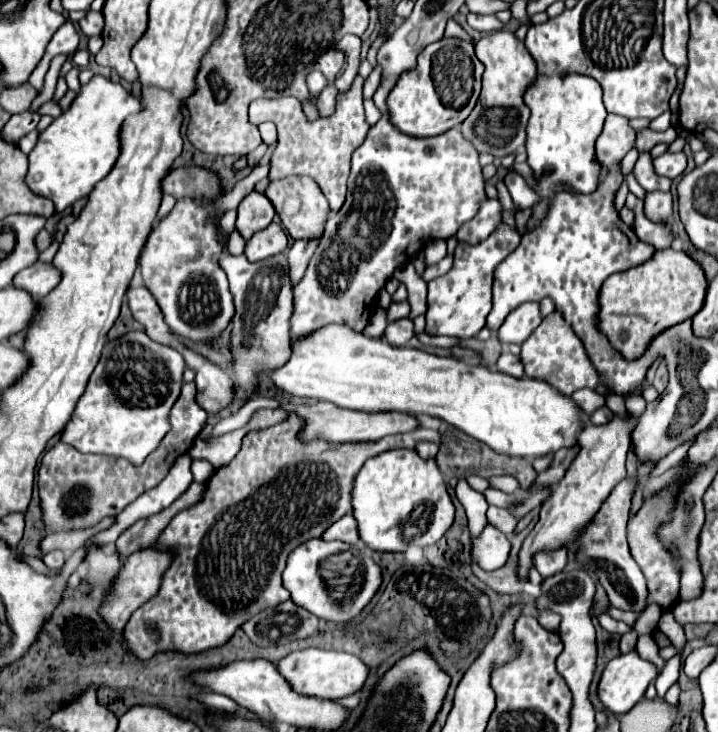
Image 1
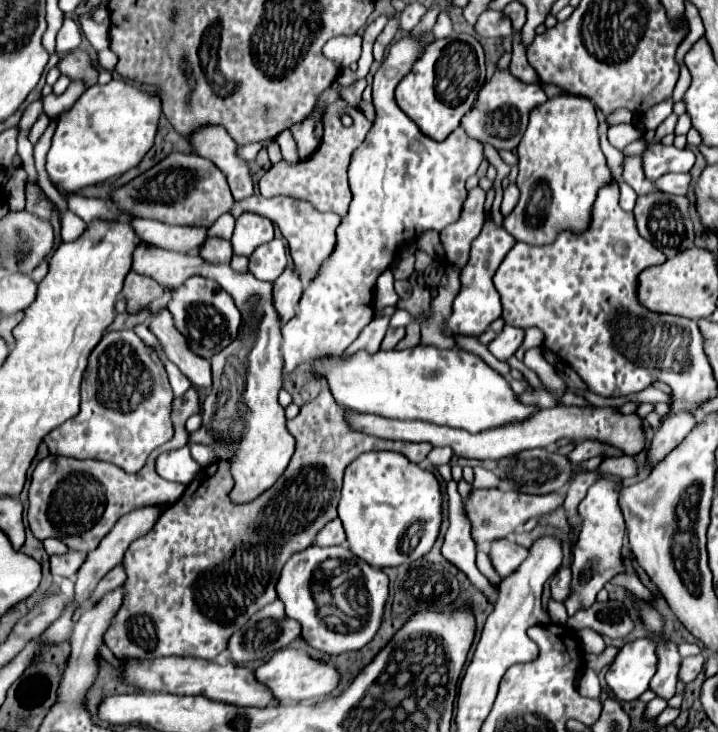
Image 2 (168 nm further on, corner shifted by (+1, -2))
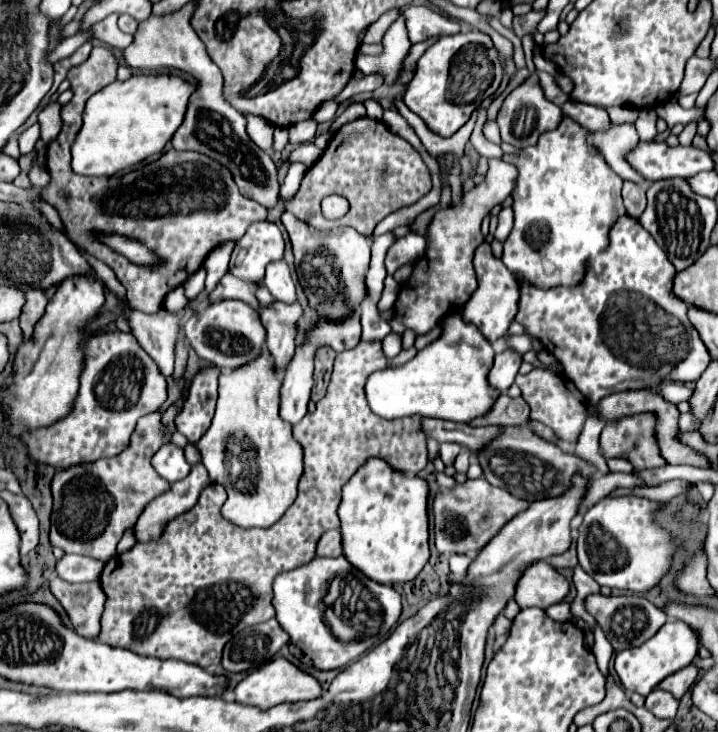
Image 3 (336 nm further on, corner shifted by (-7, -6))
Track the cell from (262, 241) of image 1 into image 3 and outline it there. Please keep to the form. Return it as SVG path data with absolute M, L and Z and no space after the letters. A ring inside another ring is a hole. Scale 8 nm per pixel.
M284 260L274 262L272 266L268 266L266 278L264 278L264 286L272 292L272 296L278 302L284 302L284 304L294 304L296 302L294 282L290 278L290 270L288 270Z

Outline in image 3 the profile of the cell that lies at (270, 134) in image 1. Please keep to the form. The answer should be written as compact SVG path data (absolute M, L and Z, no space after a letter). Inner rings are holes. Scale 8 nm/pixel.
M313 142L304 143L292 152L289 162L304 162L304 164L312 166L320 158L320 154L323 154L323 150L316 148Z

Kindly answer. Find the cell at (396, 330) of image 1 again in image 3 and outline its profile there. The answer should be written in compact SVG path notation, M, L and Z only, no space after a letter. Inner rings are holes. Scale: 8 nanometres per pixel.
M388 334L384 340L382 340L382 350L384 350L384 356L388 360L392 360L396 354L400 354L402 350L402 338L398 334Z

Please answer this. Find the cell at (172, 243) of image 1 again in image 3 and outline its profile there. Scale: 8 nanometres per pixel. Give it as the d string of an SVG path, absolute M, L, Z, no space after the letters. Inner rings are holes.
M222 300L206 306L202 312L186 320L184 332L188 344L194 348L194 352L200 358L228 370L236 370L256 360L262 354L264 340L266 340L266 330L260 322L260 316L256 314L256 310L252 310L250 304L240 300Z

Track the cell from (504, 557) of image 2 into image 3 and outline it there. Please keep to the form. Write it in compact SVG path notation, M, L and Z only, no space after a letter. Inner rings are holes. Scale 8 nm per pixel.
M534 562L520 578L514 600L520 608L548 608L562 602L570 592L568 580L558 574L550 562Z

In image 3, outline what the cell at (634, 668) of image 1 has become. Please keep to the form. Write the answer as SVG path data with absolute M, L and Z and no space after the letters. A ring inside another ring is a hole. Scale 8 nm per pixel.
M682 620L666 622L662 630L642 646L620 650L614 660L614 670L626 692L638 692L642 696L648 696L650 690L654 690L668 674L674 674L688 666L698 656L698 648L700 648L698 632L692 626L688 626Z

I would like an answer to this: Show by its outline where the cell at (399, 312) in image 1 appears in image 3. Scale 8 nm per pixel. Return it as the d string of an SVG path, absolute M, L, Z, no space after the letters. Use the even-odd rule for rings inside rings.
M360 342L356 348L352 350L344 350L336 356L336 362L334 362L334 372L332 372L332 380L330 380L330 386L328 386L328 392L326 396L316 404L316 412L308 412L302 422L298 422L292 430L294 430L294 440L300 442L302 450L304 450L304 474L300 476L300 484L298 484L298 498L294 500L294 504L286 510L284 518L280 522L276 522L276 526L270 526L268 530L236 530L230 522L224 522L222 514L220 514L220 508L226 500L226 490L224 486L220 484L210 484L206 486L202 492L200 492L200 498L196 502L196 506L172 520L168 520L164 524L164 530L162 530L162 536L158 540L150 540L150 542L138 542L132 550L124 552L124 554L116 554L112 556L102 574L100 574L100 582L102 582L102 590L106 594L106 604L104 604L104 612L102 612L102 632L100 632L100 642L108 644L108 646L114 646L114 648L126 648L126 650L132 650L140 656L154 656L154 658L160 658L160 660L168 660L168 658L174 658L174 660L182 660L182 662L188 662L188 664L196 664L208 672L214 672L214 668L220 666L220 654L222 654L222 648L224 644L236 636L240 630L248 628L248 626L256 626L260 622L266 622L270 618L274 618L274 610L272 610L272 582L274 578L280 574L280 572L286 572L286 570L294 570L298 566L304 566L308 564L314 556L316 556L316 544L318 544L318 538L332 530L332 528L338 528L338 518L336 518L336 504L340 504L340 492L342 492L342 486L350 480L352 474L356 474L356 470L368 460L368 458L384 458L394 470L398 466L398 470L402 474L408 474L408 476L416 476L426 464L428 464L428 450L426 450L426 436L424 436L424 430L422 430L422 416L408 416L408 418L400 418L400 420L384 420L380 416L376 416L368 402L366 402L366 392L364 392L364 386L366 386L366 380L370 374L378 372L378 370L384 370L388 366L388 360L384 358L384 352L382 352L382 346L380 342Z

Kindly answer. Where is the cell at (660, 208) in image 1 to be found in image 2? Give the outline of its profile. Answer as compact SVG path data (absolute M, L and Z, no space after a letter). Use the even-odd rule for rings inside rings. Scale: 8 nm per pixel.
M640 156L626 158L622 180L624 180L626 184L630 184L630 186L636 190L636 194L648 194L648 192L654 190L652 182L644 176L644 170L642 170L642 158L640 158Z

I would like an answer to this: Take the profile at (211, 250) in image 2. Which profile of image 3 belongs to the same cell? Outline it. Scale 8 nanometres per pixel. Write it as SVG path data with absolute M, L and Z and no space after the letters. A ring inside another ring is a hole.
M200 268L200 270L196 272L196 280L190 278L188 284L184 284L184 294L186 294L186 298L196 298L196 296L202 292L202 286L204 286L204 274L206 274L206 270Z

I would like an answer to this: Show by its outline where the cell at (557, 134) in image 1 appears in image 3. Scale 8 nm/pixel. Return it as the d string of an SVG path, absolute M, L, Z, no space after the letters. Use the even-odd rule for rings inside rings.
M568 116L562 118L556 130L544 132L536 146L522 148L518 154L504 154L502 160L518 168L516 186L510 194L514 226L504 242L504 266L534 288L550 290L556 286L578 286L584 280L588 258L608 248L608 232L612 224L620 216L626 216L620 196L622 178L614 174L612 168L606 166L600 152L586 142L586 128Z

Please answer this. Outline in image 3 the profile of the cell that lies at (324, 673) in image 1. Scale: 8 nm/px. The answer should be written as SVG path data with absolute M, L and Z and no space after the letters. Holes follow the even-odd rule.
M274 658L272 662L264 664L262 668L250 672L244 680L240 680L234 688L234 700L238 704L246 704L246 706L256 706L260 710L268 710L272 706L284 704L284 702L298 702L298 700L312 700L318 698L322 692L320 684L316 678L312 678L310 674L302 672L300 668L296 668L294 664L290 664L286 658Z

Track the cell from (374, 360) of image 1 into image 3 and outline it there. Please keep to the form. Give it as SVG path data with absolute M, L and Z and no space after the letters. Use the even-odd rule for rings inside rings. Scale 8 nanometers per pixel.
M456 320L444 322L442 334L422 348L410 362L372 374L366 382L368 404L382 418L402 418L420 414L452 422L470 422L486 414L500 392L488 384L494 350L474 324Z

